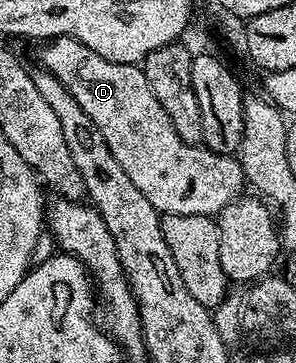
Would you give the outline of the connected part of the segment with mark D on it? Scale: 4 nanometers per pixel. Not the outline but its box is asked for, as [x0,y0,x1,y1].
[41,35,244,216]

